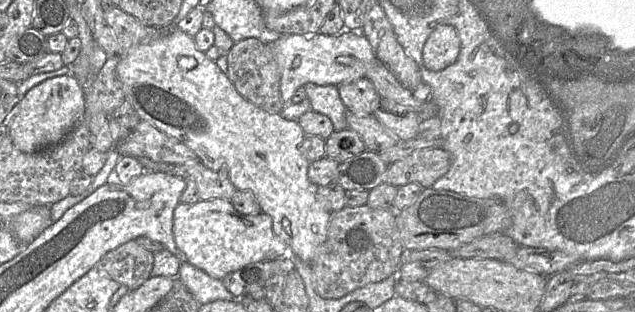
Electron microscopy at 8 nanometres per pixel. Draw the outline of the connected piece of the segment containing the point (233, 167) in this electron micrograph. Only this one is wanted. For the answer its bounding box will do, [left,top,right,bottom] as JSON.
[117,26,331,263]

